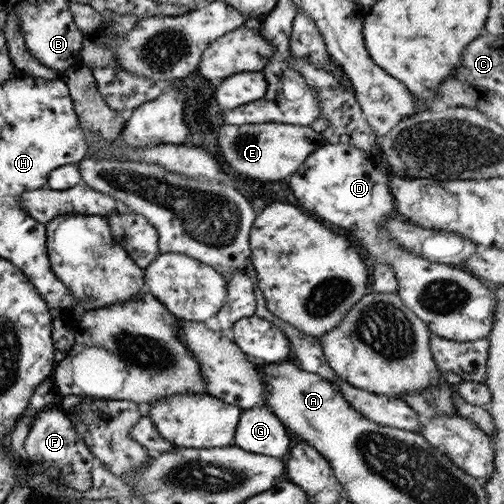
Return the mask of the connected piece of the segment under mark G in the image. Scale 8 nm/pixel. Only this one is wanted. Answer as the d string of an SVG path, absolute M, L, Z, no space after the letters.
M264 406L243 409L233 444L243 451L284 459L294 443L287 428Z

